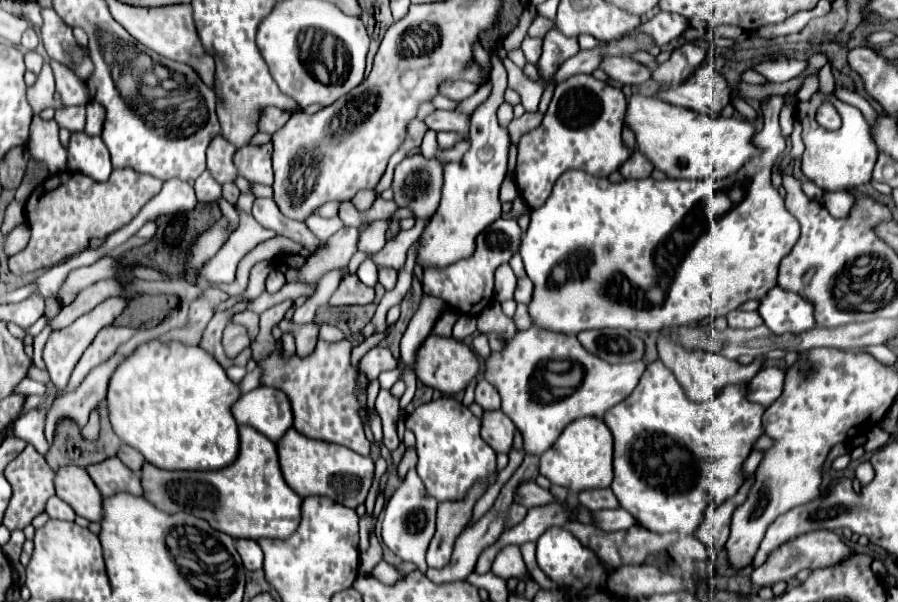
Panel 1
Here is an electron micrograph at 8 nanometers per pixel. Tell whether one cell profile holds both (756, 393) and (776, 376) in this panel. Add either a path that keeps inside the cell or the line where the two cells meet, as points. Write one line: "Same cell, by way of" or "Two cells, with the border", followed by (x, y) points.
Same cell, by way of (771, 395)

